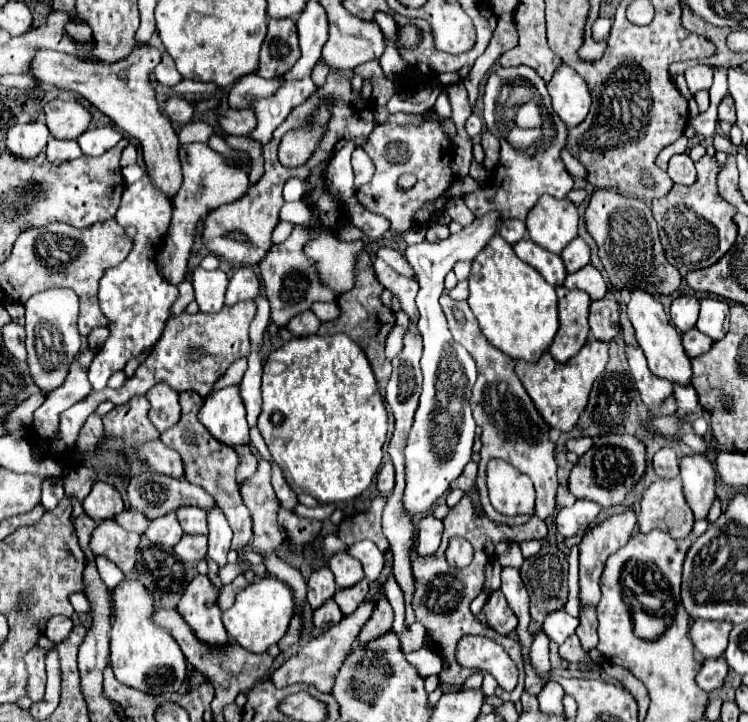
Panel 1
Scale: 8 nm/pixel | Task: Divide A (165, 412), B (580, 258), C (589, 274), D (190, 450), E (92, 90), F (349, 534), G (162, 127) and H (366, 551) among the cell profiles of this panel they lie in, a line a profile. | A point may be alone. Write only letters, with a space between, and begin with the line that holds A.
A
B
C
D
E G
F
H

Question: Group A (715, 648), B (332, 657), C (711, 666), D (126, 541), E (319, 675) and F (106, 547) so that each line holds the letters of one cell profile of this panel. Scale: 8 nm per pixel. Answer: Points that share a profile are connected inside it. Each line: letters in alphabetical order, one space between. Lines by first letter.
A
B E
C
D F

